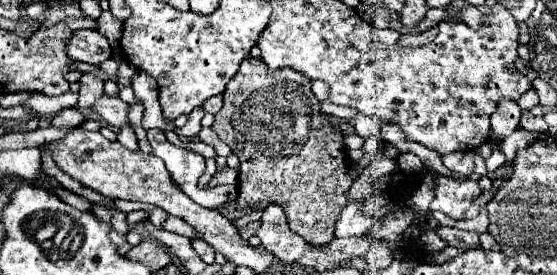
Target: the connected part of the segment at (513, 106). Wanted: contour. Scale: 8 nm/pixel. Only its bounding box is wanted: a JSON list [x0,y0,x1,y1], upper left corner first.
[490,98,522,140]

